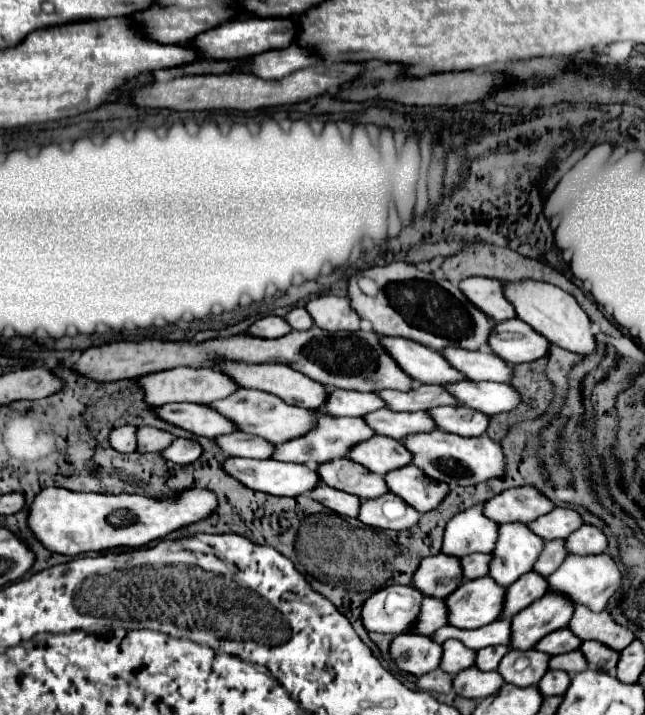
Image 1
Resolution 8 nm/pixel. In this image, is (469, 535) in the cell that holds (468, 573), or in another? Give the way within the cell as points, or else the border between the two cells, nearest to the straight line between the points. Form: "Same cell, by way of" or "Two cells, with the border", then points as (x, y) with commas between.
Two cells, with the border (459, 560), (461, 560), (463, 557), (471, 556), (475, 553), (490, 554)

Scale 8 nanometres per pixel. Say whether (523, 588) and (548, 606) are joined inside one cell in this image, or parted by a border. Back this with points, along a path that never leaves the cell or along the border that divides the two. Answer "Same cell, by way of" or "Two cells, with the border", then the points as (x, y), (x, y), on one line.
Two cells, with the border (511, 620), (519, 611), (531, 606), (531, 603), (543, 597), (545, 593), (548, 593)

